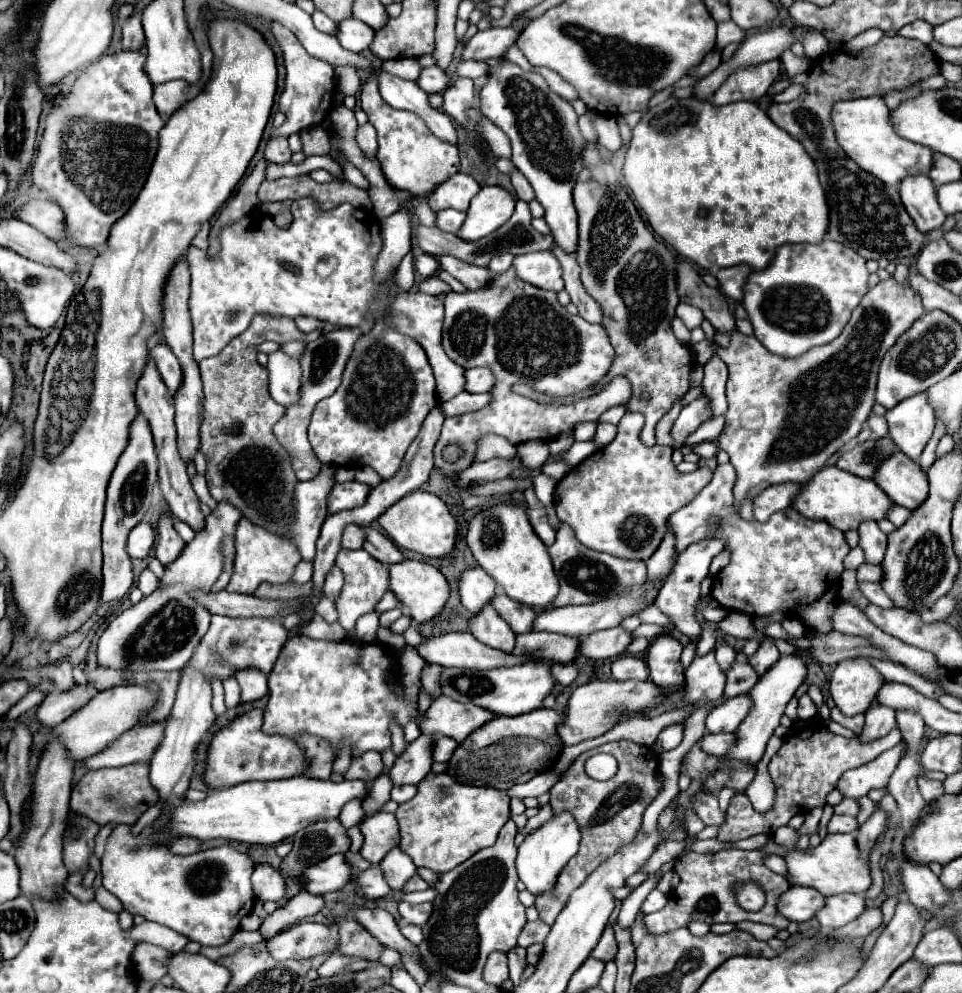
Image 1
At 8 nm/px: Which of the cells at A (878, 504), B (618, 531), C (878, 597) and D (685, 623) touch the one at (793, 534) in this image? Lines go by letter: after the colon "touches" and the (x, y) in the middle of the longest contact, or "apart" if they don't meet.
A: touches (816, 519)
B: touches (691, 501)
C: apart
D: touches (702, 540)

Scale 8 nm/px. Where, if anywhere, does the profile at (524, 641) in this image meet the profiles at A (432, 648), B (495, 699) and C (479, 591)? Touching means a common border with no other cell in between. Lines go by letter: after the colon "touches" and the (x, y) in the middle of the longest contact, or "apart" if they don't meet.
A: touches (522, 655)
B: touches (542, 659)
C: apart

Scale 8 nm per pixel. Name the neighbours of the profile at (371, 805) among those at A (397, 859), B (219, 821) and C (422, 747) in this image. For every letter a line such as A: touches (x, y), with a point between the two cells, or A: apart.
A: apart
B: touches (368, 792)
C: touches (390, 777)

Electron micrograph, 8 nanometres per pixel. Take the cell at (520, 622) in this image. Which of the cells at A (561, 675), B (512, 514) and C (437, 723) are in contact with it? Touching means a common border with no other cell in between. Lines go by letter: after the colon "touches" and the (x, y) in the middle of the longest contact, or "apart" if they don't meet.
A: apart
B: touches (518, 601)
C: apart

